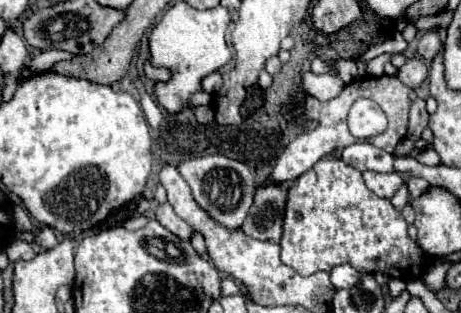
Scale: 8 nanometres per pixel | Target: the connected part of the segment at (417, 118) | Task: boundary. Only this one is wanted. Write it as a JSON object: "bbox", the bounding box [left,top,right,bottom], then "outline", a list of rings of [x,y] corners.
{"bbox":[407,98,429,140],"outline":[[[415,98],[413,104],[411,104],[411,110],[409,110],[409,130],[407,130],[407,138],[419,140],[423,128],[427,126],[427,122],[429,122],[429,114],[425,110],[425,100]]]}

